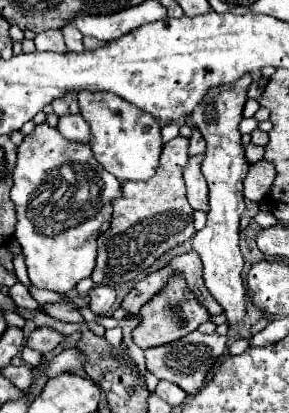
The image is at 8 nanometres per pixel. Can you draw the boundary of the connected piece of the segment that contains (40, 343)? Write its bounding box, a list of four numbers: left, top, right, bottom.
[27,326,65,354]

